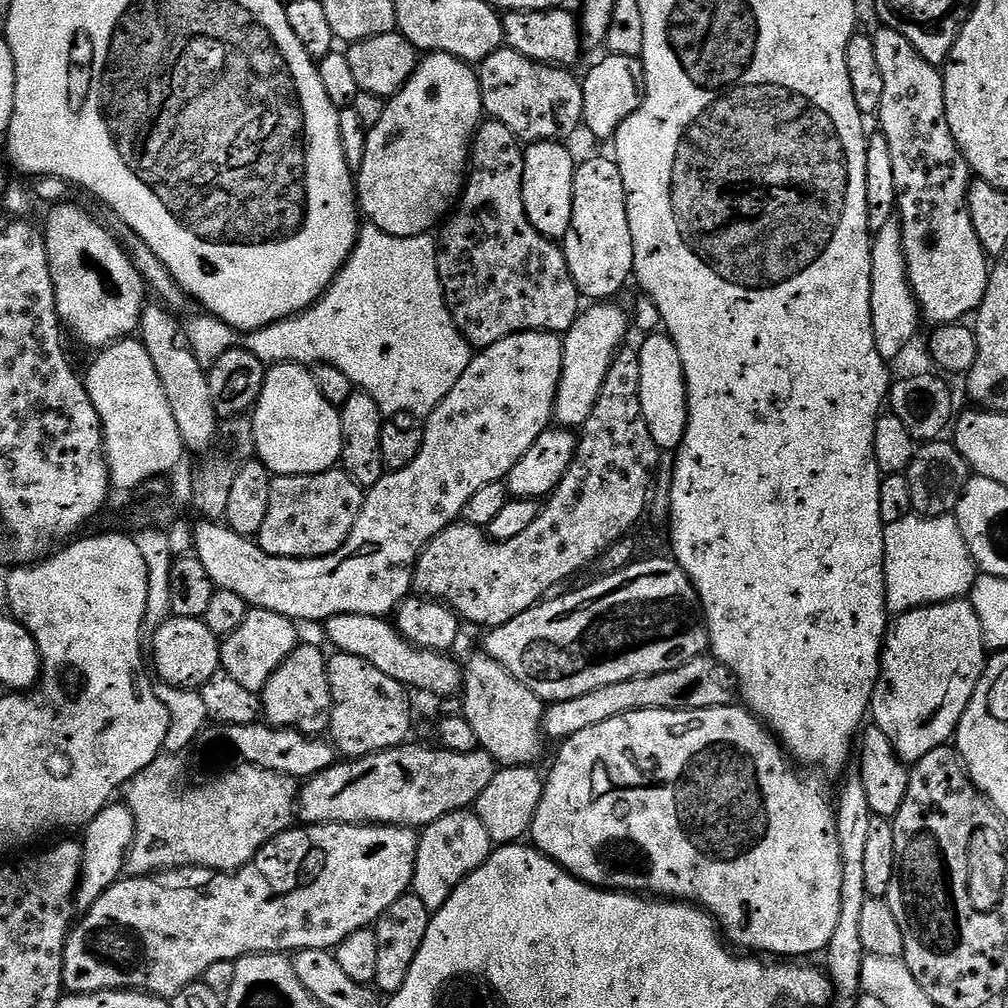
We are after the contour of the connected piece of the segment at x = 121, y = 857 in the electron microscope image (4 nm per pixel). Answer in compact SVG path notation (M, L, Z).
M113 802L88 823L83 829L82 843L84 853L82 854L82 866L80 867L80 885L76 887L75 907L86 910L102 898L102 894L121 879L128 862L128 853L132 850L132 843L136 841L136 823L130 814L127 804Z

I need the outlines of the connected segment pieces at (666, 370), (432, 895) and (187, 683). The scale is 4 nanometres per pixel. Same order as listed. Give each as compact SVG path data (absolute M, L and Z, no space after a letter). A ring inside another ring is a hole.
M648 334L638 347L638 374L640 375L640 401L646 430L654 438L660 451L675 452L686 434L688 425L688 383L684 380L682 358L667 334Z
M475 811L451 812L438 818L438 822L429 824L419 833L416 841L411 895L422 898L429 913L437 912L450 898L453 890L474 870L481 868L493 851L490 834L486 834L486 826L482 826Z
M172 616L152 632L150 664L156 667L159 679L174 688L198 690L214 674L221 671L220 640L200 618Z

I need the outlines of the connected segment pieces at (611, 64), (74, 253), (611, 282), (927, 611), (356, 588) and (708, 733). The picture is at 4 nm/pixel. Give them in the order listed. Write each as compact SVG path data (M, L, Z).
M604 54L604 57L582 76L582 124L592 136L600 140L611 141L616 135L616 128L634 110L638 110L644 101L644 62L639 56L614 56Z
M68 203L51 205L47 209L48 221L42 224L50 278L56 295L56 312L60 315L61 325L67 331L69 328L91 350L99 350L113 340L131 337L139 329L140 315L146 306L146 285L120 241L107 227L101 221L99 224L86 209Z
M596 156L577 167L572 229L565 234L562 247L574 286L581 297L589 301L611 301L623 290L624 283L633 279L634 246L630 238L622 174L615 159Z
M961 598L947 600L941 604L928 604L924 608L901 612L889 623L888 630L884 633L884 649L880 652L880 676L876 680L876 689L872 695L870 720L875 727L882 730L882 734L886 734L886 738L890 738L900 760L909 766L917 764L922 758L926 758L926 754L930 754L930 750L945 747L955 737L956 727L960 725L962 714L966 714L966 706L970 706L970 698L974 698L974 690L982 678L985 663L984 631L982 630L982 622L978 622L978 614L974 610L971 599Z
M519 332L513 336L502 338L502 342L494 342L494 346L479 349L473 355L472 361L466 366L462 378L458 378L458 382L454 382L454 390L450 390L450 394L446 394L446 398L442 398L440 405L426 418L425 424L428 425L423 425L422 428L424 440L420 443L420 449L414 458L414 462L410 462L410 466L406 466L397 472L388 472L373 488L367 489L362 510L358 514L346 542L338 550L334 550L325 556L318 556L314 560L268 556L266 550L262 550L255 539L239 536L234 530L230 530L220 522L200 522L198 523L200 525L196 524L194 528L194 555L196 559L202 562L206 574L211 578L216 588L234 590L234 594L241 596L249 606L274 610L274 614L282 614L297 622L303 622L303 620L327 622L330 617L338 614L366 614L367 616L387 617L389 614L395 613L396 609L409 599L410 593L413 591L412 570L416 567L416 560L422 554L424 547L439 532L446 530L446 526L457 523L463 517L466 502L470 498L474 498L474 494L478 494L478 490L482 490L482 486L503 481L509 470L514 466L514 462L518 462L518 458L522 458L522 454L526 454L526 450L530 450L530 446L534 446L534 438L541 436L544 429L549 427L550 419L553 417L552 405L556 401L556 390L562 374L563 349L563 339L554 332Z
M744 706L702 710L638 710L598 722L598 726L590 726L563 741L559 748L560 753L552 769L546 772L542 802L538 802L538 814L534 814L530 833L531 843L539 852L593 888L647 894L652 898L667 898L702 906L716 921L725 941L745 953L767 954L772 958L812 958L808 956L825 951L837 929L841 911L842 857L839 853L836 809L833 801L828 801L824 784L818 777L799 776L792 772L793 765L785 749L759 716L752 715Z

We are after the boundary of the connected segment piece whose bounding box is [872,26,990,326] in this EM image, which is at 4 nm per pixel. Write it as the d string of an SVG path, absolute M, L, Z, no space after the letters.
M877 27L872 41L874 42L874 55L878 58L878 66L882 70L882 106L878 113L880 120L879 135L886 138L890 144L890 159L894 166L894 186L898 197L898 223L900 226L900 245L904 247L904 266L908 278L908 287L912 289L916 303L920 305L920 314L925 321L929 320L929 325L939 326L942 324L954 324L971 317L979 308L982 298L986 294L988 285L988 274L990 271L990 260L984 248L978 242L978 234L974 234L974 226L970 222L970 210L968 209L968 185L970 183L970 169L966 158L960 152L960 147L954 142L954 134L950 130L950 122L946 122L946 102L944 101L944 77L941 69L935 64L926 62L918 50L903 36L898 34L898 30Z

